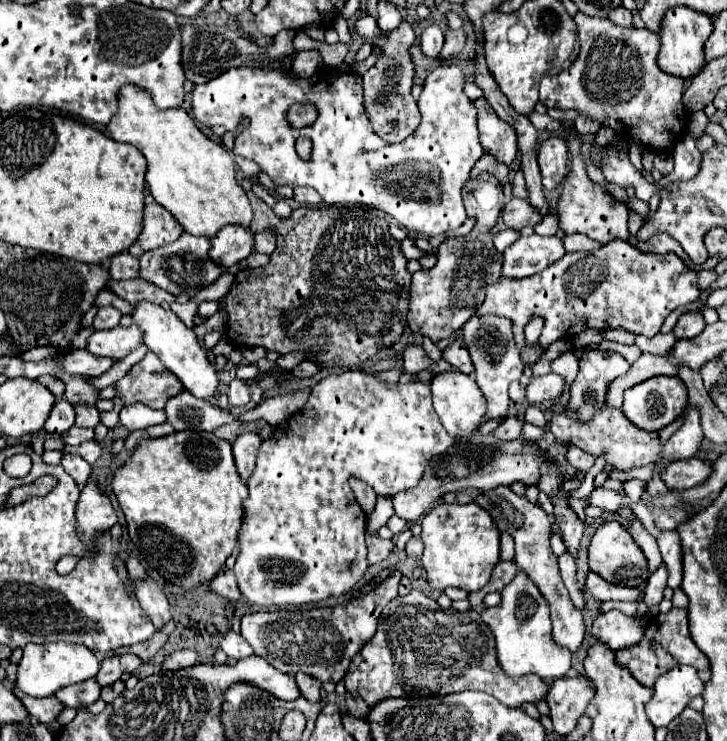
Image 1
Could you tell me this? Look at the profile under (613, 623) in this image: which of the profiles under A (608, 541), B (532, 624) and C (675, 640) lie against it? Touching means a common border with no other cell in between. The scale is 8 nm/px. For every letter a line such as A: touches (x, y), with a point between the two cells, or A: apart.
A: apart
B: apart
C: touches (647, 627)

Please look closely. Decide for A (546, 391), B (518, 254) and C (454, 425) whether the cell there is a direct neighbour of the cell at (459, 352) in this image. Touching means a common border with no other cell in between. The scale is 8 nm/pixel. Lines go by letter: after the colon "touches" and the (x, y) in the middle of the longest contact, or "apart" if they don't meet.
A: apart
B: apart
C: touches (464, 372)

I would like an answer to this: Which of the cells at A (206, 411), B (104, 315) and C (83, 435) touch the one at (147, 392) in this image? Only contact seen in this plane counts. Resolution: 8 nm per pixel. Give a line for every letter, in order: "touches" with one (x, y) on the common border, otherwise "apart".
A: touches (171, 398)
B: apart
C: apart

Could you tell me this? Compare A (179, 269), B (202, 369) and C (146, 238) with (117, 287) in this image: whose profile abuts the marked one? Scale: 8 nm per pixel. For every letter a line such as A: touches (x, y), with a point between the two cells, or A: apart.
A: touches (157, 286)
B: touches (147, 299)
C: apart

